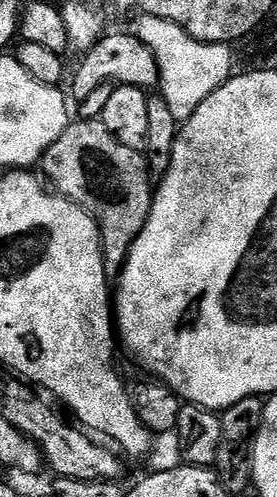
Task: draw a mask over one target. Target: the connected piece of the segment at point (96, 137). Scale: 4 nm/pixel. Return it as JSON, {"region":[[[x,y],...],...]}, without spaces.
{"region":[[[80,119],[69,122],[62,137],[50,145],[42,160],[43,167],[48,174],[47,182],[59,194],[79,203],[96,219],[104,241],[104,264],[108,274],[119,276],[133,241],[140,236],[150,217],[154,179],[147,158],[141,152],[126,149],[99,119]]]}

